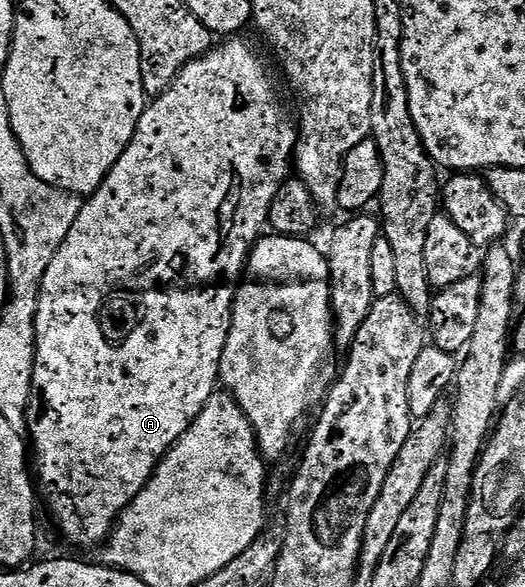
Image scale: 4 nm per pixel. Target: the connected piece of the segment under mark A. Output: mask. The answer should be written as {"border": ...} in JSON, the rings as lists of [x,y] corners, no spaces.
{"border":[[[240,39],[225,40],[228,41],[225,45],[217,44],[199,59],[190,62],[174,78],[172,86],[145,108],[142,119],[138,119],[136,124],[134,139],[130,139],[126,151],[122,151],[110,175],[106,175],[102,184],[81,204],[78,219],[74,219],[74,227],[70,227],[66,239],[62,239],[62,247],[58,247],[54,259],[50,259],[46,275],[42,275],[26,433],[30,438],[31,452],[32,449],[36,452],[34,473],[38,478],[39,496],[43,504],[44,501],[48,504],[61,535],[80,549],[103,546],[111,537],[121,513],[144,490],[156,466],[164,460],[176,440],[192,426],[212,394],[217,392],[220,360],[230,331],[236,286],[240,284],[252,246],[260,240],[268,225],[268,212],[274,195],[294,173],[297,122],[288,118],[276,94],[276,81],[267,63],[246,42],[236,40]]]}

